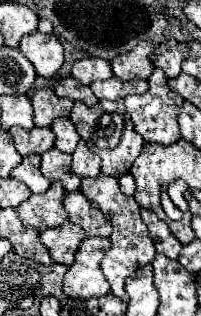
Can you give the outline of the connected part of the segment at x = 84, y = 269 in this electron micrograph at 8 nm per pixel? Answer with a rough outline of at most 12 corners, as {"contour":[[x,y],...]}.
{"contour":[[105,238],[81,242],[63,280],[71,298],[99,298],[109,284],[99,262]]}

